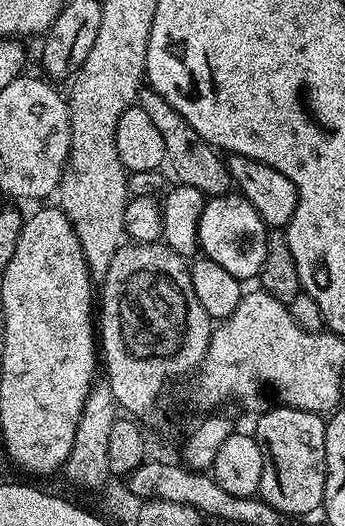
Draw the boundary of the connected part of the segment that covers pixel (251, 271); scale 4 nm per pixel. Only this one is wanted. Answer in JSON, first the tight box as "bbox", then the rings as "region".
{"bbox":[198,194,269,282],"region":[[[239,194],[210,196],[204,201],[202,218],[198,222],[199,251],[207,259],[218,262],[228,273],[234,274],[242,282],[259,277],[262,262],[266,260],[269,227],[250,206],[250,202]]]}

